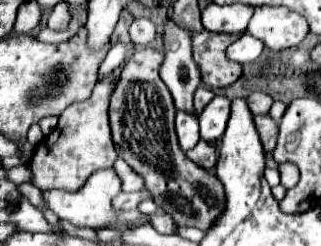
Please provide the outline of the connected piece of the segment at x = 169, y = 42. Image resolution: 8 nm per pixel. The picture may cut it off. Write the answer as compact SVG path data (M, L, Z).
M168 21L164 29L164 45L166 55L164 65L160 69L160 77L168 85L176 109L190 109L194 113L192 95L194 89L200 85L200 73L192 59L190 33Z

